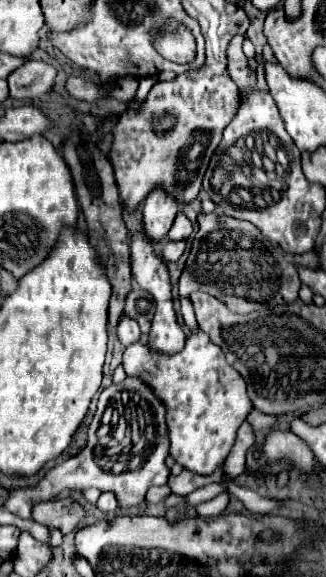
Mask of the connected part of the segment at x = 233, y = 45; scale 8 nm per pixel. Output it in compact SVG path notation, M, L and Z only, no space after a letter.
M243 34L235 36L229 42L229 48L227 48L227 70L229 70L229 76L231 76L231 80L241 90L245 90L247 86L253 86L255 84L255 76L251 76L249 70L247 70L247 56L241 50L243 38L245 38Z

